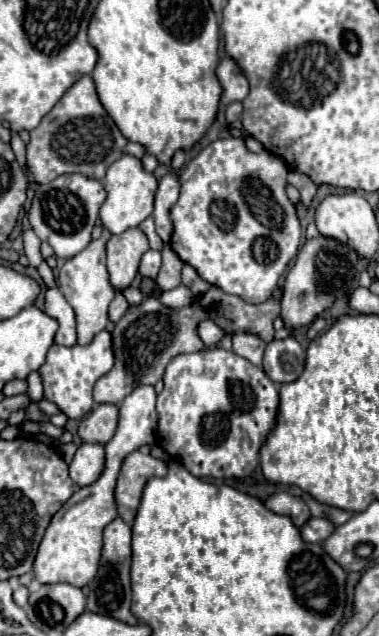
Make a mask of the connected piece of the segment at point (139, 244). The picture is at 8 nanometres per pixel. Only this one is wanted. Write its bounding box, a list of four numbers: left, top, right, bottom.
[106,228,148,292]

